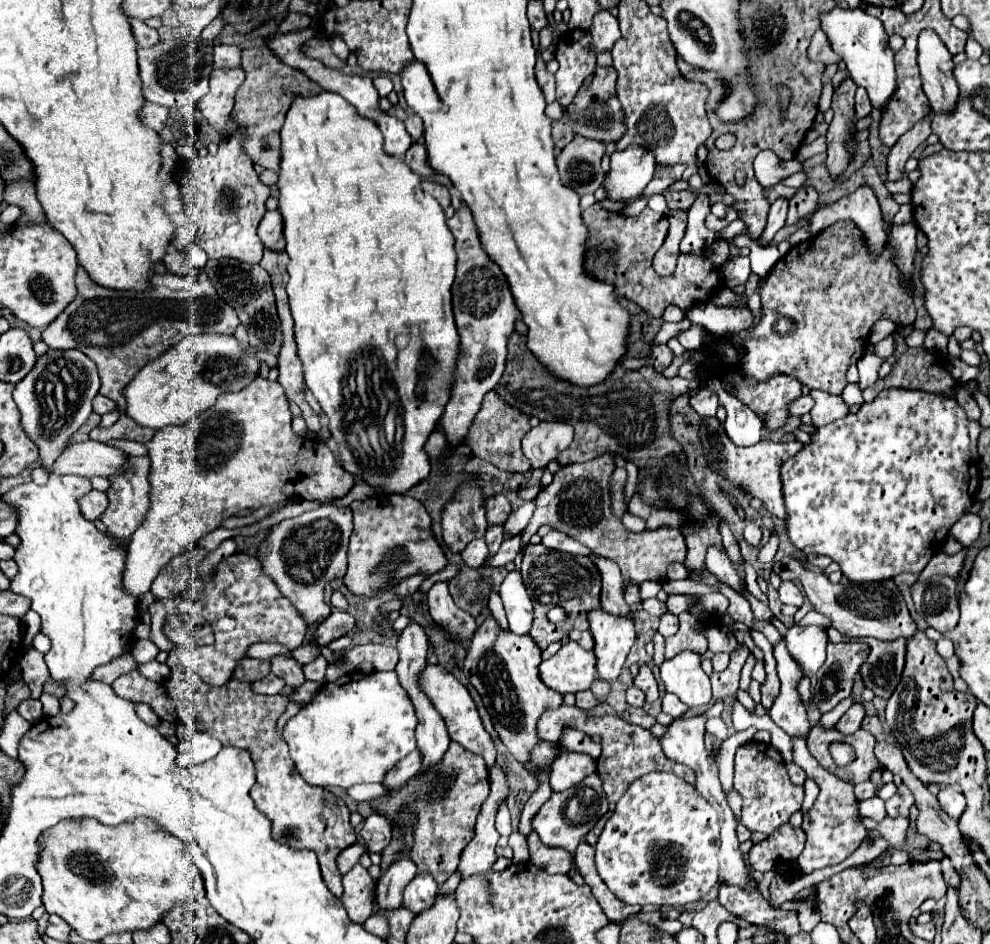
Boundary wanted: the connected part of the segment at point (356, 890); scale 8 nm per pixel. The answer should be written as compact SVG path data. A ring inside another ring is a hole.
M361 863L353 865L351 871L343 875L341 903L353 923L363 923L373 913L373 891L375 881Z

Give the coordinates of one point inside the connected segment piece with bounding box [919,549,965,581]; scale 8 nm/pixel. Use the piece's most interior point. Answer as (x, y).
(941, 564)

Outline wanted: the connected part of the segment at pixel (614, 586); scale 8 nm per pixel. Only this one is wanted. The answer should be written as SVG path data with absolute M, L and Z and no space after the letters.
M591 555L591 561L595 561L595 567L599 569L601 575L601 605L605 611L615 613L615 615L631 615L629 605L623 599L623 581L619 567L615 561L609 561L605 557L595 557Z

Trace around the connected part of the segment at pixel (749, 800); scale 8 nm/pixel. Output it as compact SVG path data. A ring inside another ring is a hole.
M757 741L741 745L735 753L735 789L743 795L741 823L749 831L759 831L765 835L771 835L779 829L779 825L785 825L803 803L803 787L791 783L783 757L771 745Z

